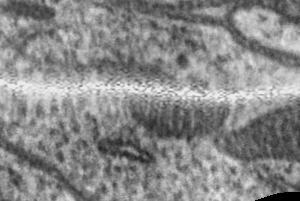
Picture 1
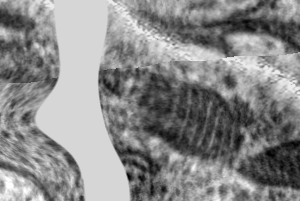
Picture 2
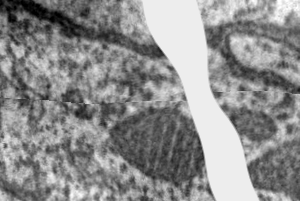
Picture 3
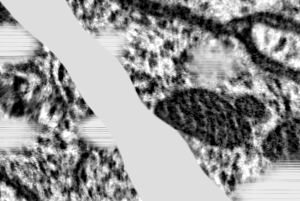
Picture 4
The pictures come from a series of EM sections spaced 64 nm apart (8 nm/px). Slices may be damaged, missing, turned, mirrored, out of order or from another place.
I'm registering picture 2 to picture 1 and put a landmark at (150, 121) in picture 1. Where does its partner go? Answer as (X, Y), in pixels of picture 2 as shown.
(169, 134)

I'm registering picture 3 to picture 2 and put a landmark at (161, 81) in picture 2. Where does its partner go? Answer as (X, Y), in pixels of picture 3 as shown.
(77, 95)

